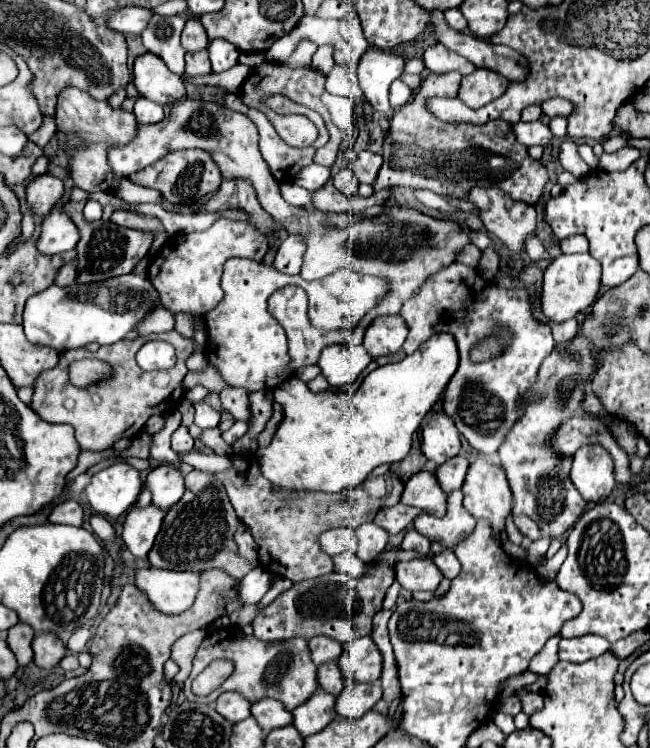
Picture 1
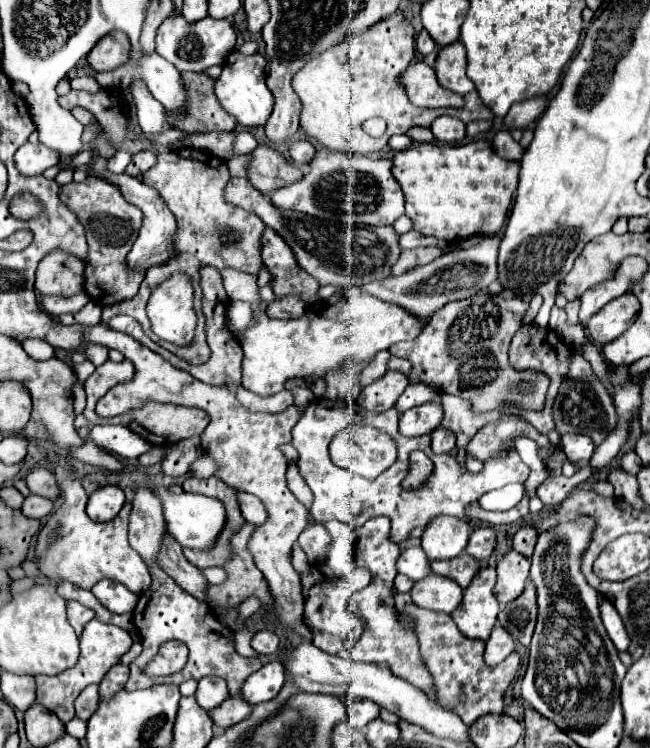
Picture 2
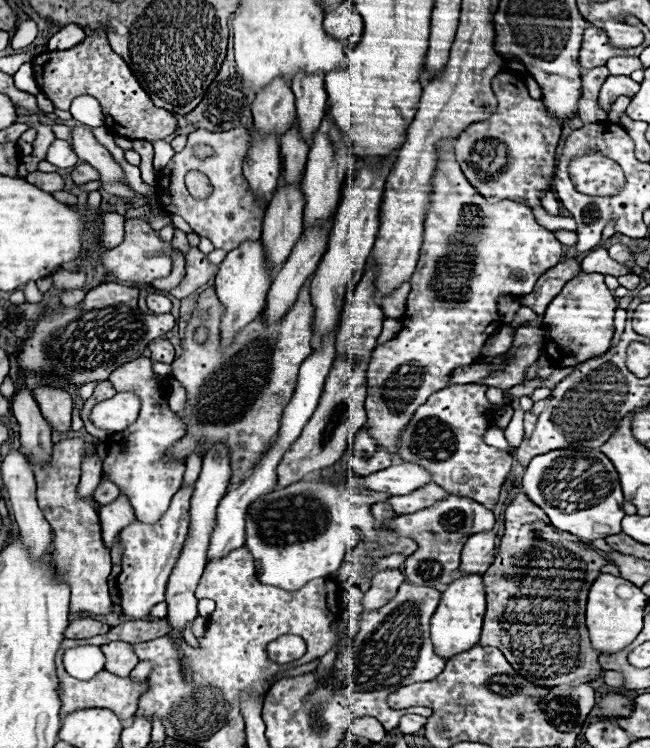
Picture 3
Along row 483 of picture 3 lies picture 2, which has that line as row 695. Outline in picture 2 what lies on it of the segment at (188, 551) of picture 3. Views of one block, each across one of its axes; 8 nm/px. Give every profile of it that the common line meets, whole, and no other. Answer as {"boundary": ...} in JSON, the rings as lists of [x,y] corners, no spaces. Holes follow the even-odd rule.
{"boundary":[[[202,678],[198,682],[196,700],[206,712],[218,708],[226,698],[228,698],[226,680],[222,680],[222,678]]]}

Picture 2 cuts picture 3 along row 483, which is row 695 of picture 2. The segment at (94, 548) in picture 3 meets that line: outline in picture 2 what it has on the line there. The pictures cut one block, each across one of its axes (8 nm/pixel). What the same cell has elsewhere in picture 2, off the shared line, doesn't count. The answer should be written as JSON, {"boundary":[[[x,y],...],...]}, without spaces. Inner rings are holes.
{"boundary":[[[92,620],[82,636],[80,636],[80,658],[76,662],[76,666],[64,670],[62,674],[58,676],[36,676],[36,686],[38,686],[38,692],[36,692],[36,702],[42,704],[44,708],[48,708],[50,712],[54,712],[64,724],[70,722],[74,718],[74,700],[78,698],[78,694],[90,686],[90,684],[100,684],[104,674],[120,662],[122,654],[126,654],[132,646],[132,638],[130,634],[120,628],[120,626],[112,626],[112,624],[104,624],[100,620]]]}

